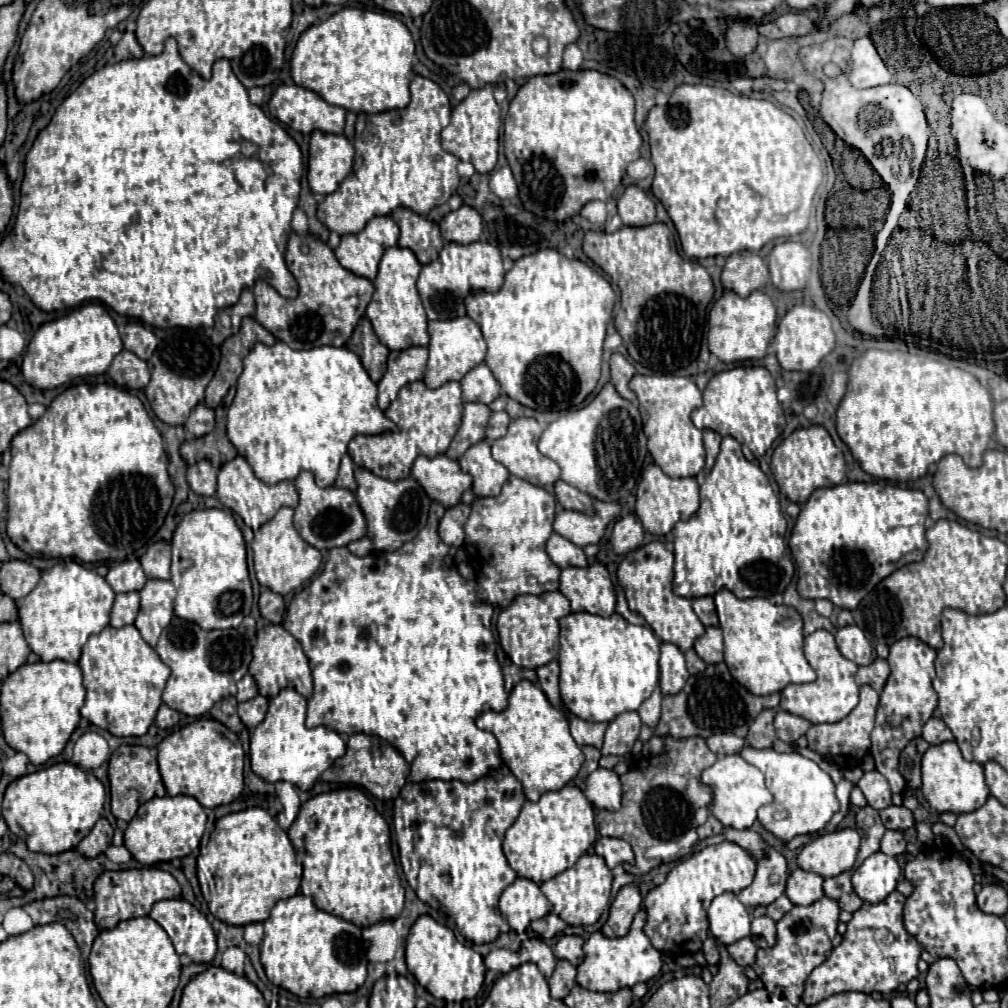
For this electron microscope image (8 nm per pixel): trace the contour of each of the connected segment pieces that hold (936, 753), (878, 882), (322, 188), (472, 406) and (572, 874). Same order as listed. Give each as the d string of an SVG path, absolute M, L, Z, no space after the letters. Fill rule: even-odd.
M942 742L938 746L930 746L924 752L924 758L922 758L922 794L928 800L928 804L940 814L942 812L966 814L966 812L978 810L986 802L986 798L990 796L990 790L984 782L982 764L964 760L956 742Z
M876 852L854 870L852 888L864 902L880 902L896 888L900 874L896 858Z
M312 132L308 156L308 184L314 194L332 194L350 174L354 146L346 136Z
M466 402L464 404L464 414L462 414L462 424L450 442L446 456L452 460L458 460L472 444L484 440L484 428L488 424L492 410L482 404L482 402Z
M582 854L572 868L550 878L540 888L542 888L544 896L554 904L554 912L564 922L568 922L572 926L584 926L584 924L594 924L600 918L600 914L604 912L604 908L608 906L610 884L612 884L612 872L606 866L604 858L600 858L598 854Z

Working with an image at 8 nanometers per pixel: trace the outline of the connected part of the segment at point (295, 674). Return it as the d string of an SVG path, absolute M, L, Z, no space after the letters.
M270 624L270 626L262 628L258 632L258 640L256 640L252 654L254 654L254 658L250 664L250 674L256 678L258 690L262 696L274 698L286 686L294 688L304 698L312 696L312 674L310 674L308 658L302 650L300 642L296 638L292 638L292 634L288 634L288 630L284 630L284 626Z

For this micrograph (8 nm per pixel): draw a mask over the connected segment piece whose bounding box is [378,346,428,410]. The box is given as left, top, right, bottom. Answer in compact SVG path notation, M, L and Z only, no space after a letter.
M410 346L406 350L392 350L388 356L388 370L378 382L378 406L386 410L396 398L398 390L408 382L422 380L426 370L428 350L424 346Z

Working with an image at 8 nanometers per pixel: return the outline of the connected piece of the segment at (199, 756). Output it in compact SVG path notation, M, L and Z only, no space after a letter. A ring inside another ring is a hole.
M200 718L158 744L158 766L170 796L188 794L202 806L216 808L236 800L244 788L244 748L240 738L214 718Z

